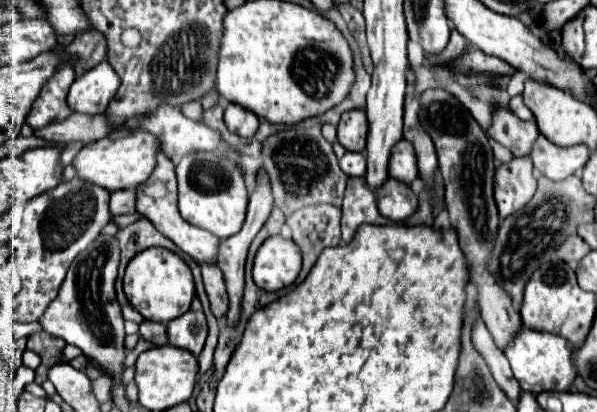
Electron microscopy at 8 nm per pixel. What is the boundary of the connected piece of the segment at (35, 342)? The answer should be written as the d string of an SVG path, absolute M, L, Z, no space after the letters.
M33 333L27 341L27 349L35 351L41 357L41 365L37 371L49 371L53 365L63 361L63 347L67 343L59 337L53 337L49 333Z

